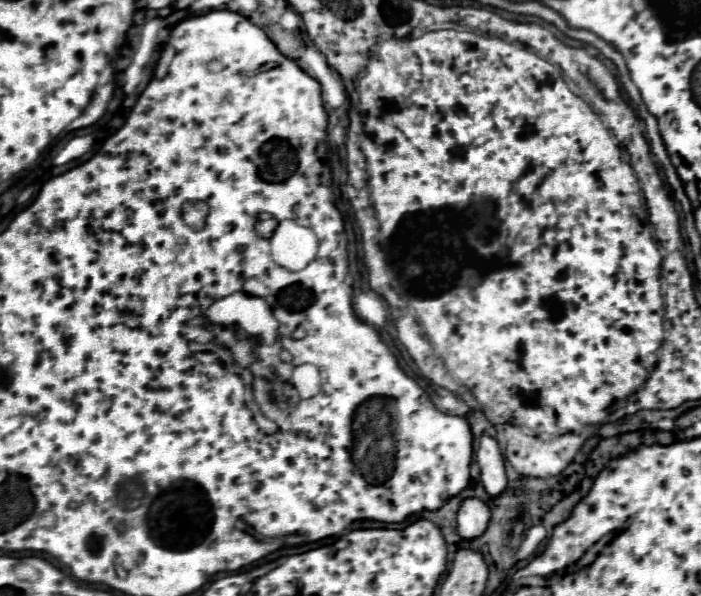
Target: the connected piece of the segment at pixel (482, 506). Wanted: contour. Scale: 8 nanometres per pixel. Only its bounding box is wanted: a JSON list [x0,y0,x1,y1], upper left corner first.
[456,497,490,539]

